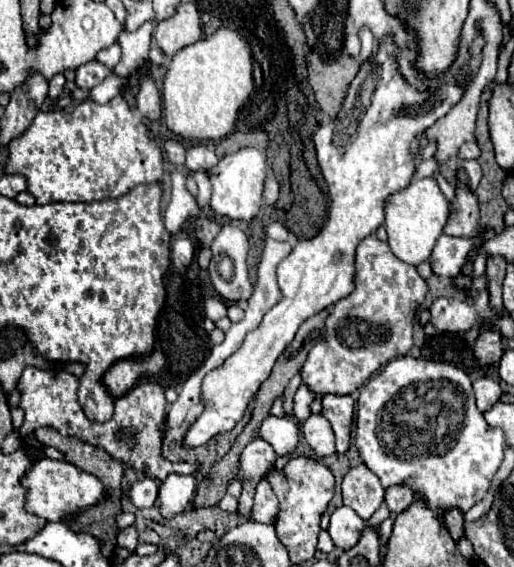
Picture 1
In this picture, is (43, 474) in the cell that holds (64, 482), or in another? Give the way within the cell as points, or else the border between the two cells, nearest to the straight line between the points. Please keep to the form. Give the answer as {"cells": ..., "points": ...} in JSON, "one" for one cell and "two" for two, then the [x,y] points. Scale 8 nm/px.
{"cells":"one","points":[[56,489]]}

